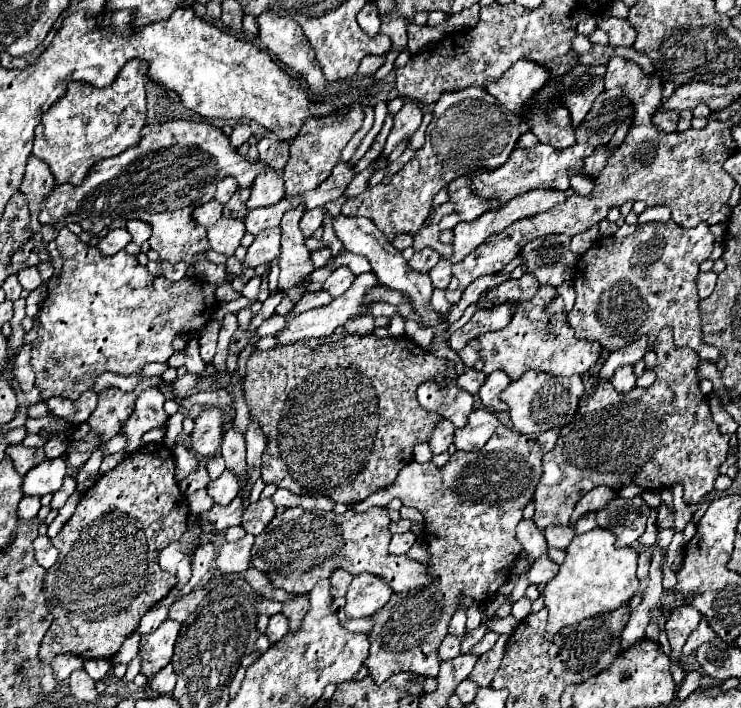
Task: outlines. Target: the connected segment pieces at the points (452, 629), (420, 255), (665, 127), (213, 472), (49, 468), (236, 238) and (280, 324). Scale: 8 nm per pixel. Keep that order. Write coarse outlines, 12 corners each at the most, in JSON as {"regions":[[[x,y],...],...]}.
{"regions":[[[465,610],[451,618],[449,634],[465,636]],[[415,252],[409,260],[409,268],[415,272],[429,272],[437,262],[439,254]],[[665,108],[653,116],[663,132],[675,132],[679,112]],[[221,456],[207,460],[206,468],[211,480],[225,471]],[[43,458],[23,478],[25,496],[53,494],[63,486],[67,462]],[[221,218],[211,226],[215,252],[233,256],[245,234],[241,220]],[[275,314],[257,328],[261,336],[273,336],[287,326],[287,320]]]}

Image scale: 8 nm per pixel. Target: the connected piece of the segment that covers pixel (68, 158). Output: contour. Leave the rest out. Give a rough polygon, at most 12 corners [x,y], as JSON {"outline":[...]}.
{"outline":[[145,70],[71,82],[33,156],[57,186],[141,140]]}

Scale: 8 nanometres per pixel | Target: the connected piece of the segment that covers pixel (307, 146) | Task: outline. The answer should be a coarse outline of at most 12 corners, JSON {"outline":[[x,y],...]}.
{"outline":[[363,108],[311,118],[283,168],[287,198],[317,188],[363,124]]}

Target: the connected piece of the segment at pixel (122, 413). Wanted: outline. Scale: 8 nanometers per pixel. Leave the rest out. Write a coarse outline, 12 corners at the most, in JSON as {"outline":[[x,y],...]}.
{"outline":[[143,378],[131,392],[103,390],[87,424],[107,442],[131,416],[139,394],[163,382]]}

